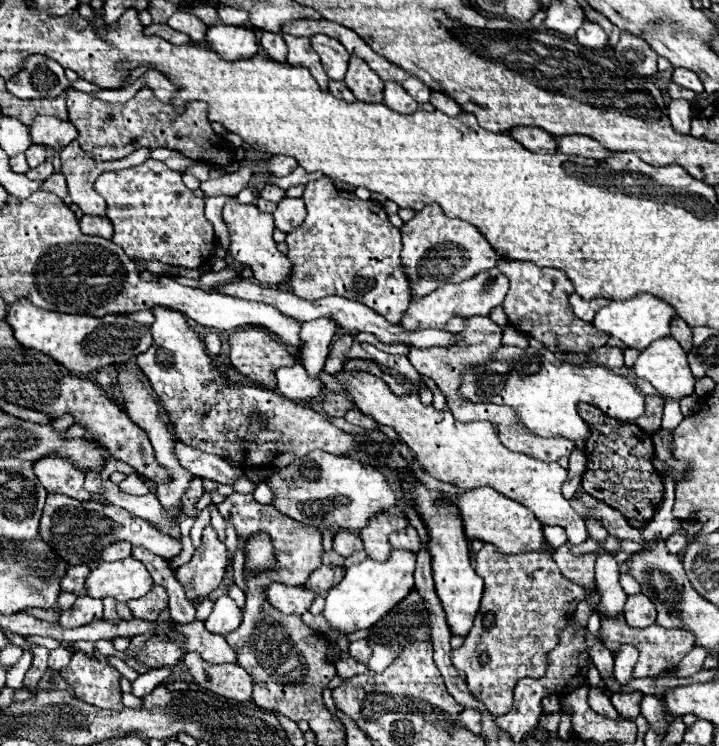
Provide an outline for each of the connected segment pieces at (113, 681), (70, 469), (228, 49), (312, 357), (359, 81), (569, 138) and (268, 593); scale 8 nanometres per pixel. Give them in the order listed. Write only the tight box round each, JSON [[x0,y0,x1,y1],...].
[[62,652,124,708],[34,456,90,502],[206,24,258,58],[302,320,336,378],[344,56,384,102],[554,134,610,160],[264,582,316,616]]

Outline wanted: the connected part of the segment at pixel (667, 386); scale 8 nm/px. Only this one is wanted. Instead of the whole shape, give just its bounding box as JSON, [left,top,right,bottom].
[632,336,696,400]

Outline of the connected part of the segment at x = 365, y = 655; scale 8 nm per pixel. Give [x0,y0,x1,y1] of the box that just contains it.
[348,640,372,664]

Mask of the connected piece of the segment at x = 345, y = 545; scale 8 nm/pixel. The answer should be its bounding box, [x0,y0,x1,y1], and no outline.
[334,530,362,556]

